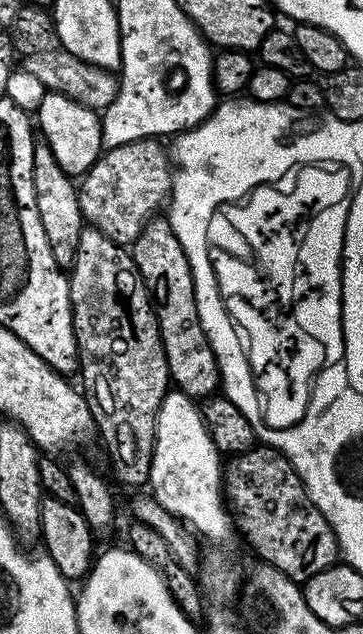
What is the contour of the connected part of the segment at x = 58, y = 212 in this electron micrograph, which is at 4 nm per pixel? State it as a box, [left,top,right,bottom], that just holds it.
[32,140,84,268]

